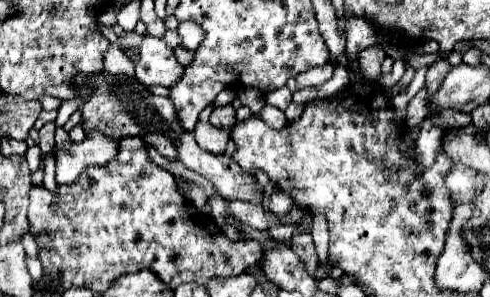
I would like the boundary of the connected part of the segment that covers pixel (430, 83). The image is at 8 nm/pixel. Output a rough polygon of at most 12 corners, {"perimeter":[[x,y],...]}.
{"perimeter":[[445,58],[429,66],[425,81],[428,97],[435,94],[451,70]]}

